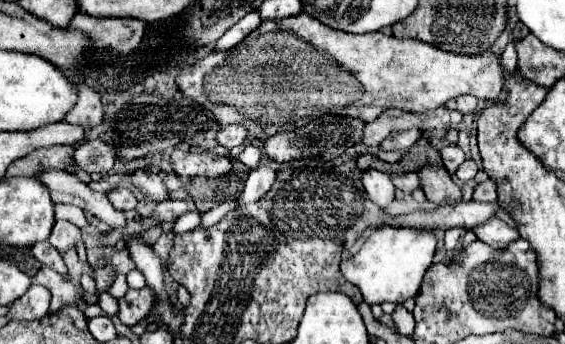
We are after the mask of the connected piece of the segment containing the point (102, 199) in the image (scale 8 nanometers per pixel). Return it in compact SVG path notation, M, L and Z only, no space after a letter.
M47 170L39 176L39 180L49 188L53 202L61 204L73 204L81 210L87 210L113 230L125 230L127 220L123 212L115 210L109 202L107 194L91 190L87 184L83 184L79 178L65 170Z

